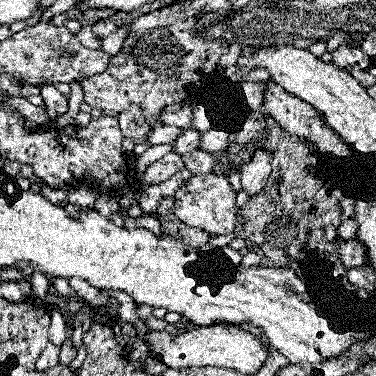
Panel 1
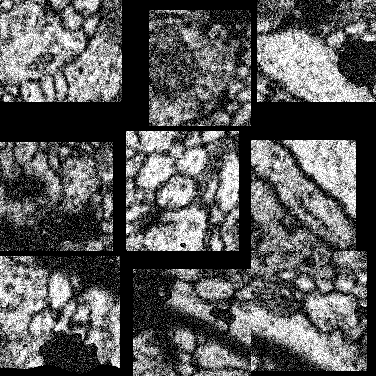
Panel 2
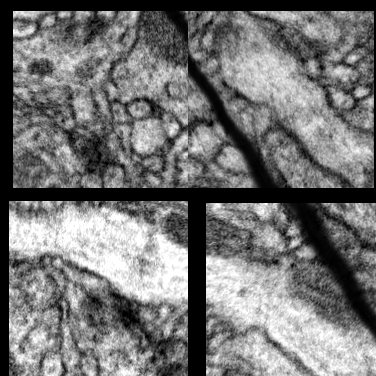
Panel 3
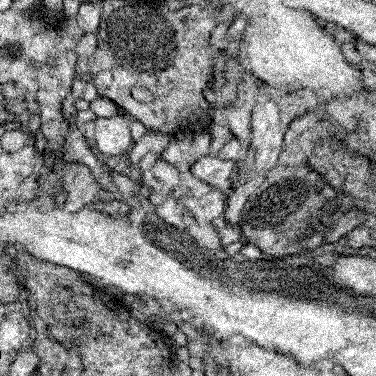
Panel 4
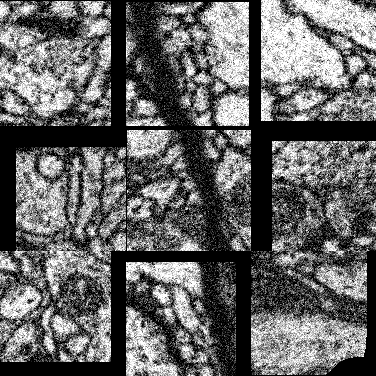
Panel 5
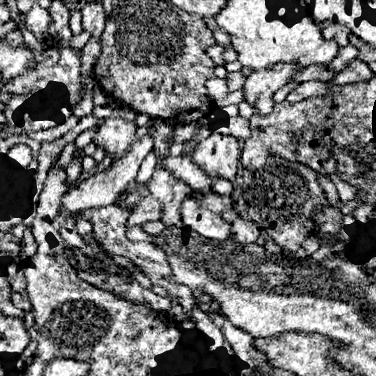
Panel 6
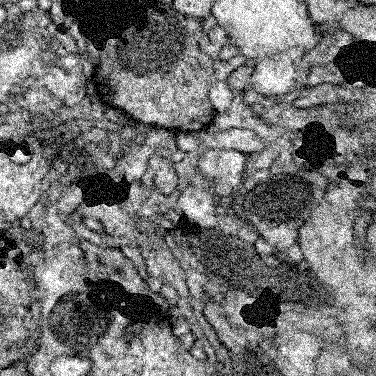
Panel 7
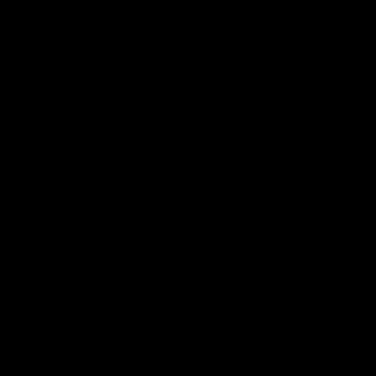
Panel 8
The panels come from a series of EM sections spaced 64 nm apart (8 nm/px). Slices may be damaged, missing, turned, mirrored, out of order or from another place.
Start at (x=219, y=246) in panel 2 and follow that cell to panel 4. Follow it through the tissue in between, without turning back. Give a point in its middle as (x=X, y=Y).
(x=237, y=199)

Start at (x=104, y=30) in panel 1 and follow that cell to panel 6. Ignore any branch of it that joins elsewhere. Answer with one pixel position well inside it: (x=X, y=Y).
(x=94, y=18)

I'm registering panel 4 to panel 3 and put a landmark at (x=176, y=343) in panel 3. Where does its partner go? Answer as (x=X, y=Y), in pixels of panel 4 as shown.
(x=167, y=338)

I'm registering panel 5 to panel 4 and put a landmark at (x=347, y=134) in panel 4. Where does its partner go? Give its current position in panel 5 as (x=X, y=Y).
(x=352, y=153)

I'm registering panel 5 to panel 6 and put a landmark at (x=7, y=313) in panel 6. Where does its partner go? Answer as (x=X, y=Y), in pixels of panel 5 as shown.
(x=19, y=281)

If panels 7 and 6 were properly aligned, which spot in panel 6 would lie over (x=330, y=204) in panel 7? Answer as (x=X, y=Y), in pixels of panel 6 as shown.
(x=327, y=196)

